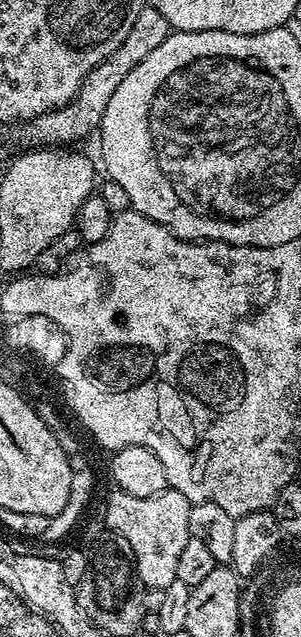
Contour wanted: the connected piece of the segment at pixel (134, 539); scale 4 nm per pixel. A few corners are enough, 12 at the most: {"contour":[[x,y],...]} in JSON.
{"contour":[[112,491],[107,524],[144,589],[175,580],[191,501]]}

